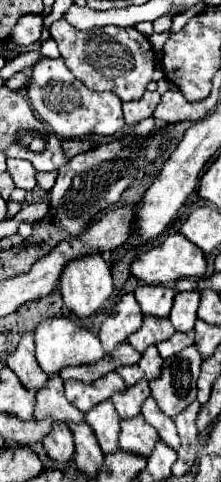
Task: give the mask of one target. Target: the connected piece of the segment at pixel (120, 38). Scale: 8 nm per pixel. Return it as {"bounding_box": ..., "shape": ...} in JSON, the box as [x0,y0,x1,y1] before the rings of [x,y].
{"bounding_box":[50,18,154,102],"shape":[[[64,18],[52,22],[50,36],[56,40],[60,56],[72,74],[86,84],[86,88],[96,92],[114,92],[124,102],[140,100],[146,92],[146,84],[152,80],[154,72],[154,50],[146,36],[142,36],[136,28],[118,28],[118,26],[102,26],[94,30],[76,30]]]}

